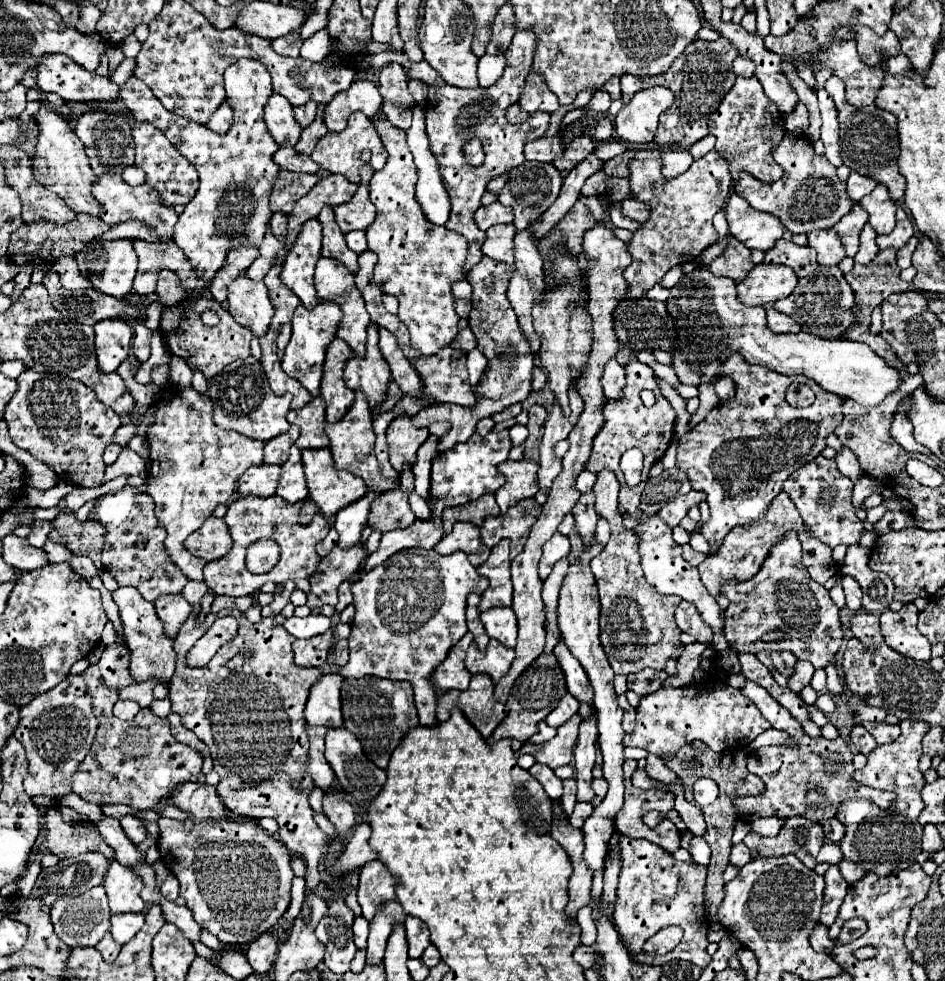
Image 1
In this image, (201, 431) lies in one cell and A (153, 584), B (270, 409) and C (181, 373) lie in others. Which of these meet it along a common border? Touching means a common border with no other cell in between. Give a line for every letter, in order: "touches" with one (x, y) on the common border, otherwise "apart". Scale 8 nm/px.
A: touches (165, 535)
B: touches (225, 428)
C: touches (183, 388)

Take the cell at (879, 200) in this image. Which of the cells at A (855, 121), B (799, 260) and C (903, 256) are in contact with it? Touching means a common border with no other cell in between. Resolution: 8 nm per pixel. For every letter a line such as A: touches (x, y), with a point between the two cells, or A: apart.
A: touches (888, 192)
B: apart
C: apart

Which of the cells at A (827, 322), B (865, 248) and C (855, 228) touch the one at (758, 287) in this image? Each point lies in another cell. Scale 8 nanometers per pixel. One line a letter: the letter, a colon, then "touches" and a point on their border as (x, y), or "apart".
A: touches (789, 294)
B: apart
C: apart

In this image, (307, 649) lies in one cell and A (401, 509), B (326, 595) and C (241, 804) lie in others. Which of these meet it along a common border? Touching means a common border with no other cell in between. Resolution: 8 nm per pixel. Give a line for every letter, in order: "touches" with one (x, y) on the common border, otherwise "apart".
A: apart
B: apart
C: touches (294, 661)

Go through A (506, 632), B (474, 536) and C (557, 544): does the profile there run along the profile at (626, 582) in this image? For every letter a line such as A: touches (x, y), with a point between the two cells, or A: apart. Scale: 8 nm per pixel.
A: apart
B: apart
C: apart

